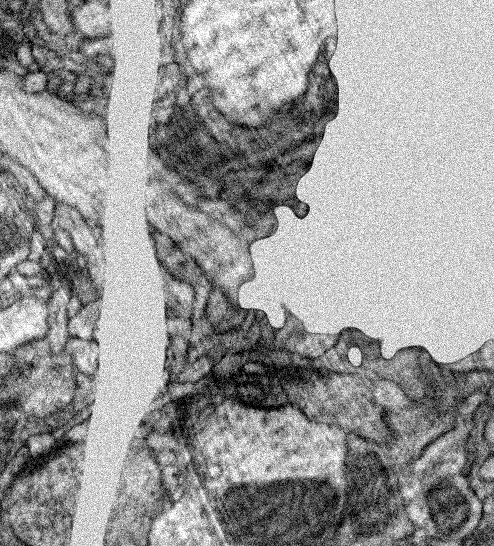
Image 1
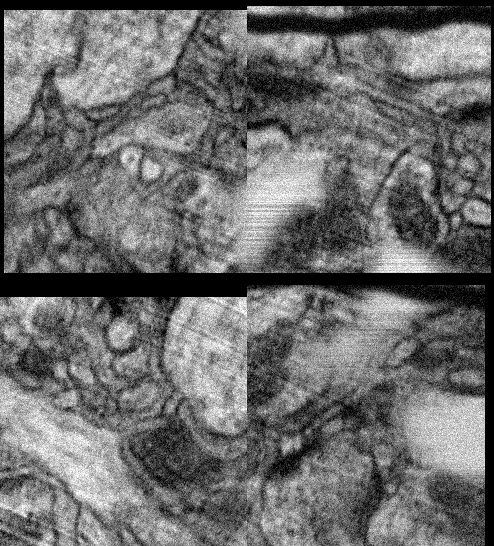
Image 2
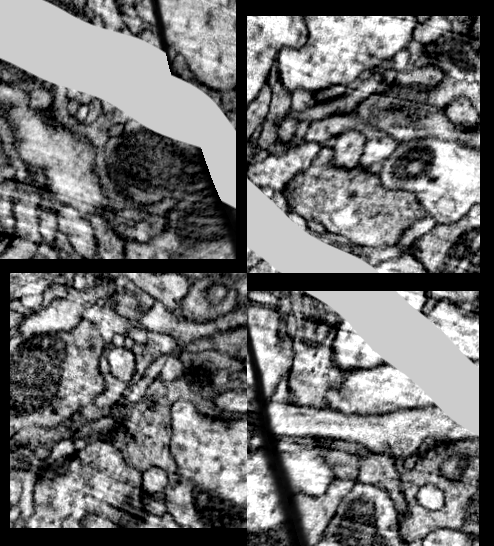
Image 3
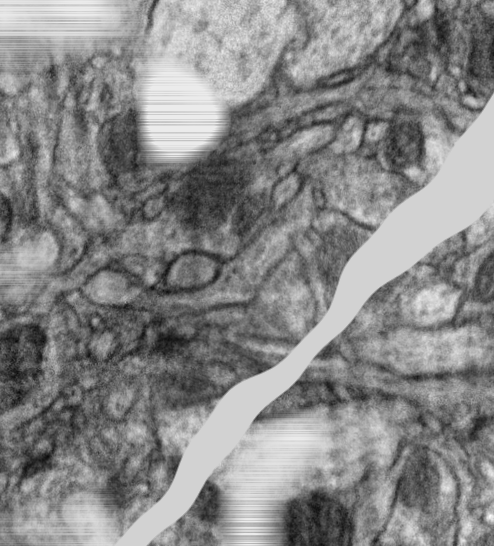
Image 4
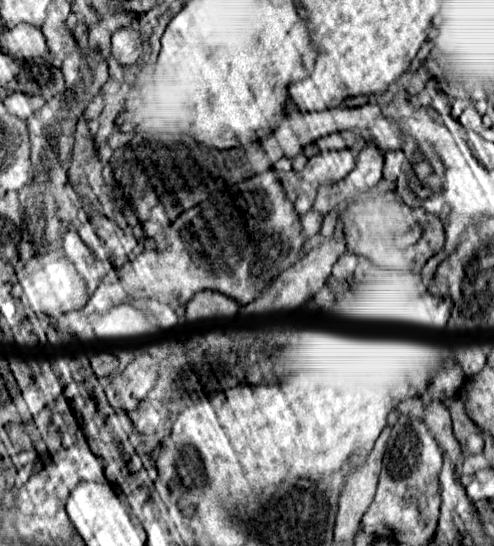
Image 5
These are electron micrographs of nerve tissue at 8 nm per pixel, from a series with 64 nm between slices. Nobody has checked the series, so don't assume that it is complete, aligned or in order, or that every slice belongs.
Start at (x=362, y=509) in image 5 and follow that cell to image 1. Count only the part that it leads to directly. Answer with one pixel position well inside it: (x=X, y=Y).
(x=411, y=430)

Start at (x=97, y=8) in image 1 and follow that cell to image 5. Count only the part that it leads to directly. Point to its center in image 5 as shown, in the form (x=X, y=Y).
(x=127, y=46)

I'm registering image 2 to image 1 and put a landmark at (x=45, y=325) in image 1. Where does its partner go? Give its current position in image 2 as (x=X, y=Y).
(x=300, y=310)

